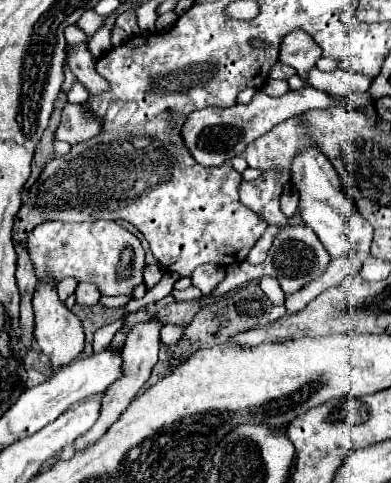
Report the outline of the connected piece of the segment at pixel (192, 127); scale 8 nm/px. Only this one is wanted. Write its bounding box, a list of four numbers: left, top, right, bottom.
[182,86,338,166]

